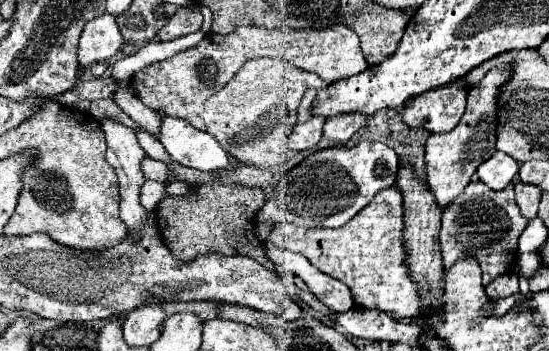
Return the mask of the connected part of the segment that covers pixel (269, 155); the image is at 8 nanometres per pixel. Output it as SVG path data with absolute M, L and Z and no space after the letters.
M250 60L228 82L226 88L218 90L206 100L206 132L220 142L228 156L240 160L242 164L276 168L286 160L286 138L294 128L296 110L306 88L322 90L324 86L326 82L322 82L322 78L316 74L294 68L282 60Z

